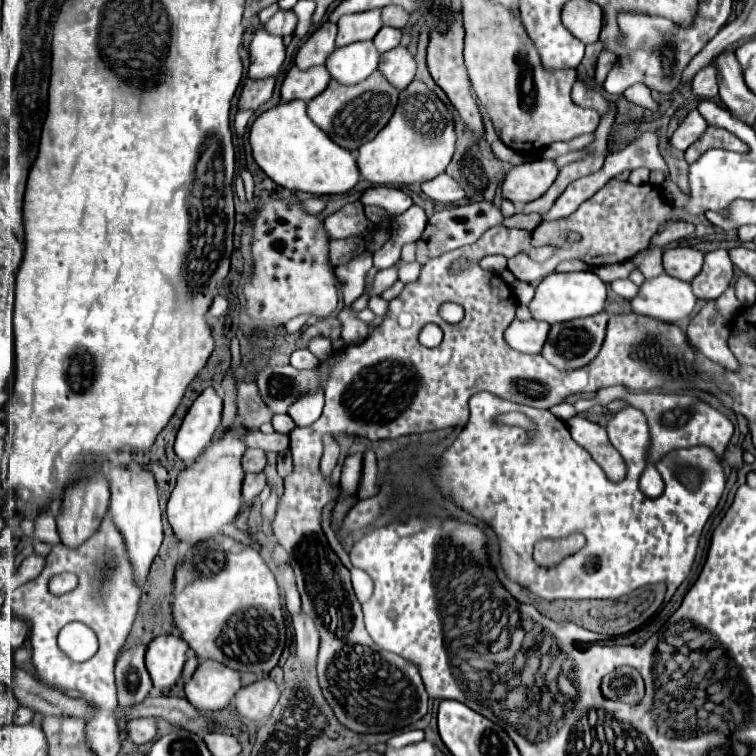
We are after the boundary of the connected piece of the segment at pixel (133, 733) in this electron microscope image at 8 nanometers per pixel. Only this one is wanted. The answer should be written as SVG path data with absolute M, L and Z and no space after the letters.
M141 717L129 721L129 741L135 745L145 745L153 741L157 735L157 719L153 717Z

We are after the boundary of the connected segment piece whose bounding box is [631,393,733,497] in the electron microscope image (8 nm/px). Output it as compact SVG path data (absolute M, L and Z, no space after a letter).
M661 395L655 397L655 403L631 403L635 409L641 409L647 415L649 429L651 429L651 455L649 455L649 465L641 475L641 491L649 497L657 497L663 491L663 479L657 477L657 471L653 463L663 455L669 453L671 449L681 449L681 447L695 447L695 445L709 445L717 455L723 455L731 435L733 435L733 423L715 407L705 403L703 399L697 399L693 395Z

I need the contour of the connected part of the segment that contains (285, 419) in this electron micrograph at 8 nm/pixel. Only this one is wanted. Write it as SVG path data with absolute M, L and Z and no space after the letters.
M273 415L271 423L273 423L277 433L289 433L295 427L295 423L293 423L293 419L289 415Z

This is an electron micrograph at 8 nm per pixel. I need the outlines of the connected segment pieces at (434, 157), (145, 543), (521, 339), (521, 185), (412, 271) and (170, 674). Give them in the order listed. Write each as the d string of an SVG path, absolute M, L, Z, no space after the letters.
M411 81L401 91L401 103L385 131L357 149L357 165L363 179L375 185L411 185L431 181L445 171L455 151L453 111L423 81Z
M119 467L109 469L109 483L111 483L109 515L111 515L111 521L115 523L117 531L123 537L127 559L133 567L135 583L139 587L143 587L147 573L151 569L151 563L153 563L153 559L159 551L159 545L163 541L163 525L161 525L161 509L159 509L159 499L157 499L157 485L155 485L151 471L141 469L137 473L137 471L119 469Z
M515 319L509 329L505 331L505 341L511 349L521 353L539 353L549 333L549 323L527 319L519 321Z
M539 159L513 167L503 181L503 197L513 203L539 199L557 179L559 167L553 159Z
M397 261L397 269L399 269L399 281L403 281L405 285L409 285L409 283L415 283L419 279L421 265L417 261L413 261L413 263Z
M159 635L147 645L147 671L159 691L167 691L177 683L187 649L187 643L175 635Z

